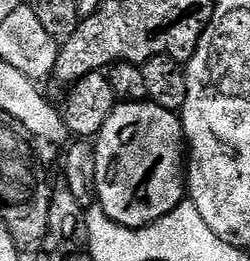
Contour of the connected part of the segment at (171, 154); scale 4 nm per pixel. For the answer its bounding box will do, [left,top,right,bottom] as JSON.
[95,103,187,228]

